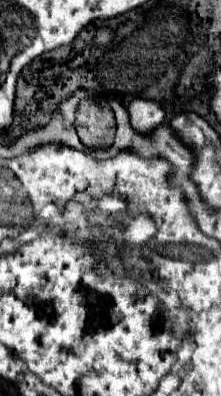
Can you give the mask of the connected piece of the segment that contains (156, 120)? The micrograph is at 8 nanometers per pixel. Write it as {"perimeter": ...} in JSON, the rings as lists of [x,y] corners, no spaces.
{"perimeter":[[[142,98],[132,100],[128,114],[130,114],[132,128],[142,136],[150,134],[162,122],[166,122],[166,114],[164,114],[162,106],[158,102],[152,102],[152,100],[142,100]]]}

